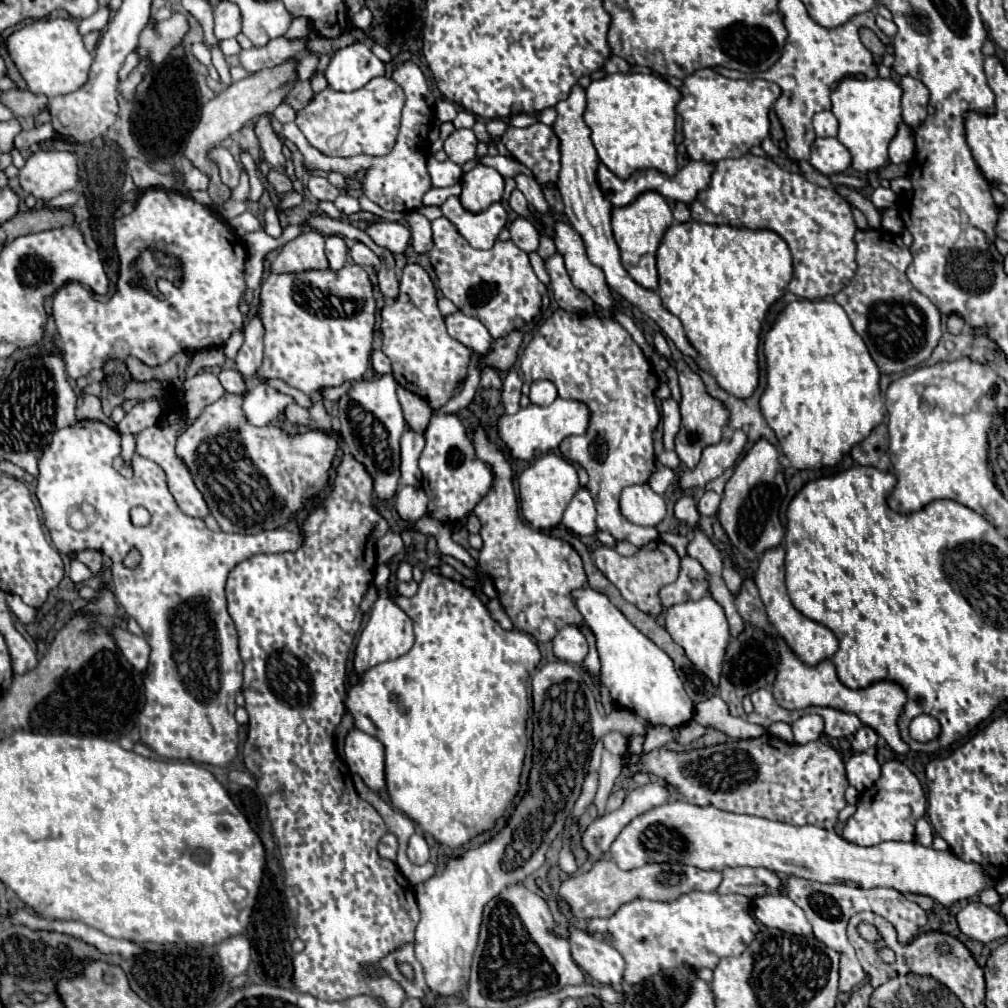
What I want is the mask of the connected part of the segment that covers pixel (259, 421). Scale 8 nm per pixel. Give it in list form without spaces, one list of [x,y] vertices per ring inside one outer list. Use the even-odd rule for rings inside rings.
[[[260,380],[256,382],[256,388],[248,392],[242,408],[246,412],[246,418],[254,426],[264,426],[270,420],[274,420],[288,404],[292,404],[294,398],[272,388],[268,382]]]

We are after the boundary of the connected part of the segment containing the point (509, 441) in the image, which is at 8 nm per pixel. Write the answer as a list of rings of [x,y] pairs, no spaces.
[[[556,398],[548,406],[530,404],[528,408],[520,408],[516,414],[504,414],[498,420],[496,428],[498,428],[500,438],[506,442],[506,446],[510,448],[514,458],[532,460],[540,454],[556,450],[564,438],[584,434],[590,420],[592,420],[592,412],[588,410],[588,404],[578,402],[578,400]]]

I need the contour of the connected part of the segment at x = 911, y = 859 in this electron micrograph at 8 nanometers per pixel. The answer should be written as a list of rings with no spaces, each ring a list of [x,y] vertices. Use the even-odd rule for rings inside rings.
[[[682,800],[666,802],[664,806],[652,808],[652,810],[644,812],[642,816],[634,818],[612,842],[610,856],[622,870],[634,870],[634,868],[640,868],[648,862],[680,862],[680,864],[696,866],[700,870],[724,870],[726,866],[762,866],[762,868],[768,868],[776,874],[800,876],[800,878],[814,880],[814,882],[836,882],[836,884],[848,884],[848,886],[858,886],[858,888],[886,886],[886,888],[894,888],[902,894],[906,894],[906,892],[924,894],[944,906],[950,906],[958,900],[976,896],[984,888],[990,888],[996,884],[994,880],[990,880],[984,874],[982,866],[978,866],[974,862],[964,862],[960,858],[956,858],[950,850],[938,852],[934,848],[926,848],[916,840],[912,840],[912,842],[880,842],[876,846],[858,846],[858,844],[844,840],[842,836],[838,836],[832,830],[824,830],[824,828],[818,828],[812,824],[792,826],[792,824],[774,822],[768,818],[726,812],[726,810],[720,810],[714,806],[696,806],[696,804],[682,802]]]

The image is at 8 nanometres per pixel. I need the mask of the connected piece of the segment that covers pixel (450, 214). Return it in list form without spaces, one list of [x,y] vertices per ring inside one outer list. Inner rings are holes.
[[[450,196],[442,204],[442,214],[456,226],[456,230],[472,248],[482,250],[488,250],[494,244],[498,232],[506,226],[508,220],[506,210],[498,202],[490,204],[482,212],[470,212],[462,206],[458,196]]]

